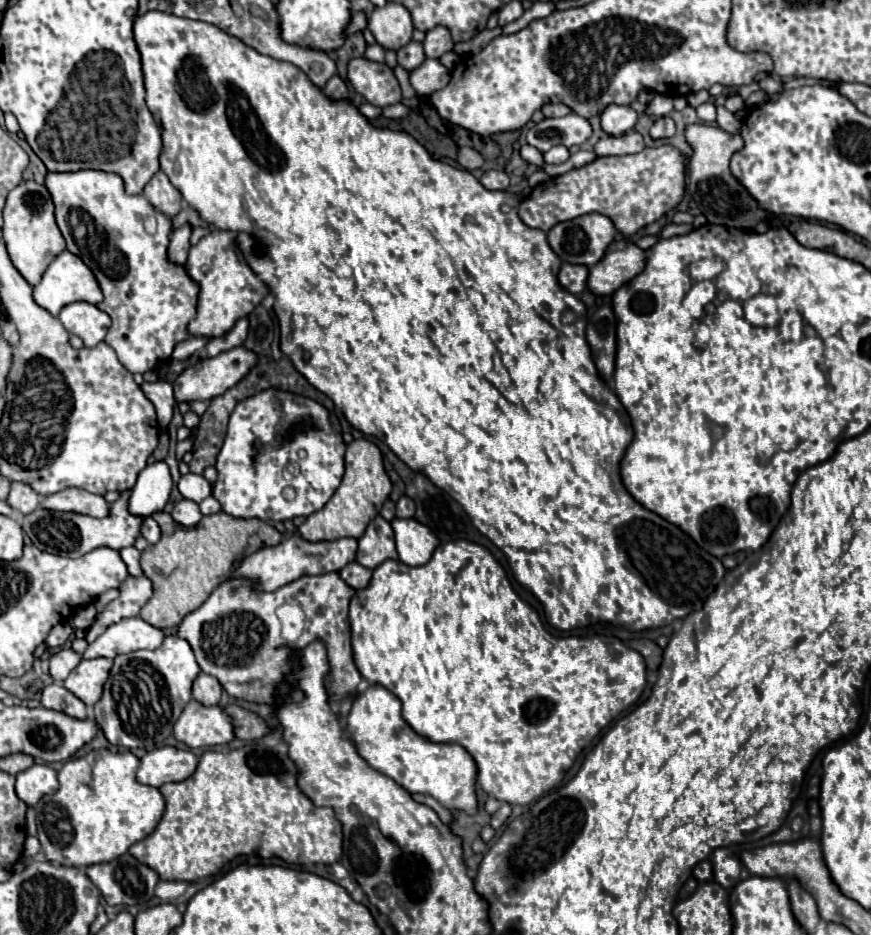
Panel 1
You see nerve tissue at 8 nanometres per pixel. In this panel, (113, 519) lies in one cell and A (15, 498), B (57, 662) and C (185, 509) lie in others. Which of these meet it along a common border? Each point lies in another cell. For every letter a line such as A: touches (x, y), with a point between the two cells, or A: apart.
A: touches (30, 511)
B: apart
C: apart

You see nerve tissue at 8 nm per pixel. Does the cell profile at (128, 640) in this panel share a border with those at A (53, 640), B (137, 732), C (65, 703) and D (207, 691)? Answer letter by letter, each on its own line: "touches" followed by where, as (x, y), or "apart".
A: apart
B: touches (141, 649)
C: apart
D: apart

